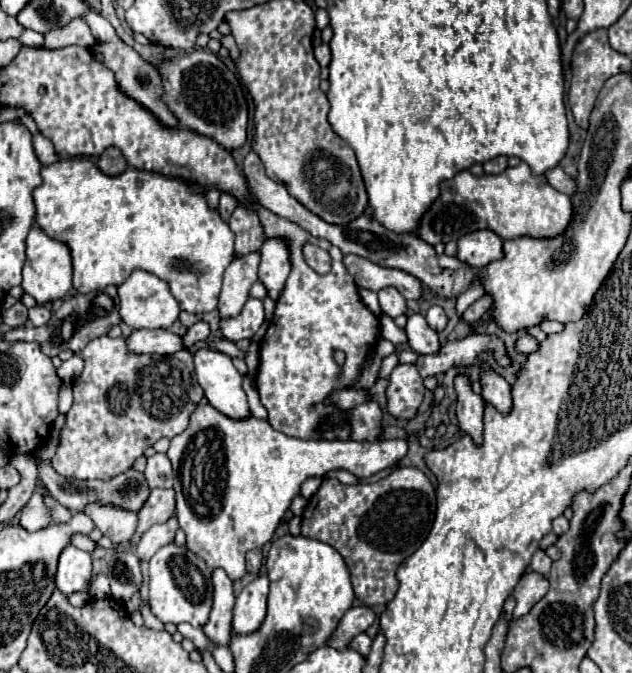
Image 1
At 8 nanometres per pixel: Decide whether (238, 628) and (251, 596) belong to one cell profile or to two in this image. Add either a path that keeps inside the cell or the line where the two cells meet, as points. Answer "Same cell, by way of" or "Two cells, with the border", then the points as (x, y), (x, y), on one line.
Same cell, by way of (254, 616)

